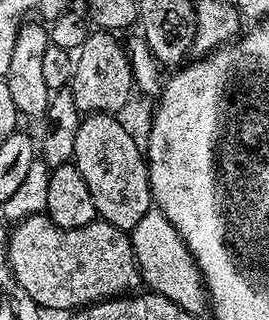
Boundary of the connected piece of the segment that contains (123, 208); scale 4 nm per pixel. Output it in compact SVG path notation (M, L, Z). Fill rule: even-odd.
M95 112L87 115L81 121L76 134L73 163L77 164L80 174L84 174L84 182L88 182L88 190L92 190L92 202L96 202L96 210L101 219L112 226L129 230L144 218L144 214L151 211L152 197L150 190L147 161L144 159L143 149L126 133L124 125L118 121L117 115L109 112Z

